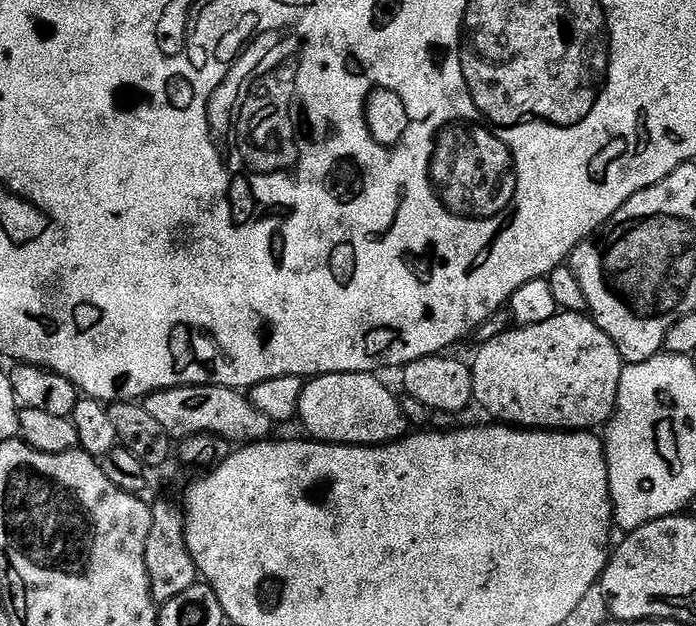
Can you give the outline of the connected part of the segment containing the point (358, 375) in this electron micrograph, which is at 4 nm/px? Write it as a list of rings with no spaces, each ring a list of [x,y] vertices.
[[[331,372],[325,376],[314,376],[311,377],[305,383],[302,394],[300,395],[300,410],[298,413],[299,423],[304,423],[304,428],[311,439],[321,443],[321,444],[358,444],[361,448],[370,448],[373,446],[383,446],[385,444],[394,444],[397,440],[401,439],[409,431],[410,425],[406,417],[403,416],[402,406],[398,399],[397,393],[392,393],[386,385],[380,381],[381,377],[379,375],[373,374],[371,372]]]

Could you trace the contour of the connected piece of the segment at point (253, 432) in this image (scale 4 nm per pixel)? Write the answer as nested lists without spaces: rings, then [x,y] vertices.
[[[188,384],[185,388],[167,388],[144,397],[143,406],[173,438],[210,433],[229,442],[259,442],[273,435],[274,425],[262,410],[253,406],[243,391],[217,384]]]

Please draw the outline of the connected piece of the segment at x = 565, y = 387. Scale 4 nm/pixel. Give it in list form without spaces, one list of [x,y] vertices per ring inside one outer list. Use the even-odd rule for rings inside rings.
[[[557,311],[554,318],[538,322],[538,326],[512,326],[483,342],[476,352],[476,361],[470,364],[472,395],[493,421],[525,430],[596,430],[607,425],[616,412],[618,382],[625,363],[614,342],[592,321],[591,315]]]

